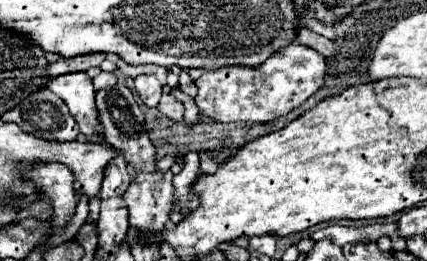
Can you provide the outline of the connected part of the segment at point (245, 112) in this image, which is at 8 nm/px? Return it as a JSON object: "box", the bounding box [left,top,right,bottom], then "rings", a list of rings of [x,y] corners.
{"box":[196,42,328,122],"rings":[[[294,42],[282,50],[282,54],[274,54],[274,58],[264,62],[258,70],[244,66],[204,70],[196,80],[196,106],[216,122],[272,122],[298,108],[320,90],[326,72],[328,68],[322,54]]]}

